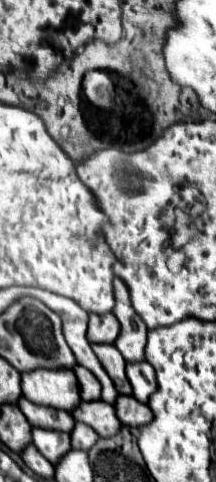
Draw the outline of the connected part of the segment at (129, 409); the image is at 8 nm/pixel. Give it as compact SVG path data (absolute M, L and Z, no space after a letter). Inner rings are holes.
M119 396L115 402L115 410L117 410L119 420L125 426L139 428L139 426L145 426L153 420L151 408L147 404L137 402L137 398L133 398L133 396Z

